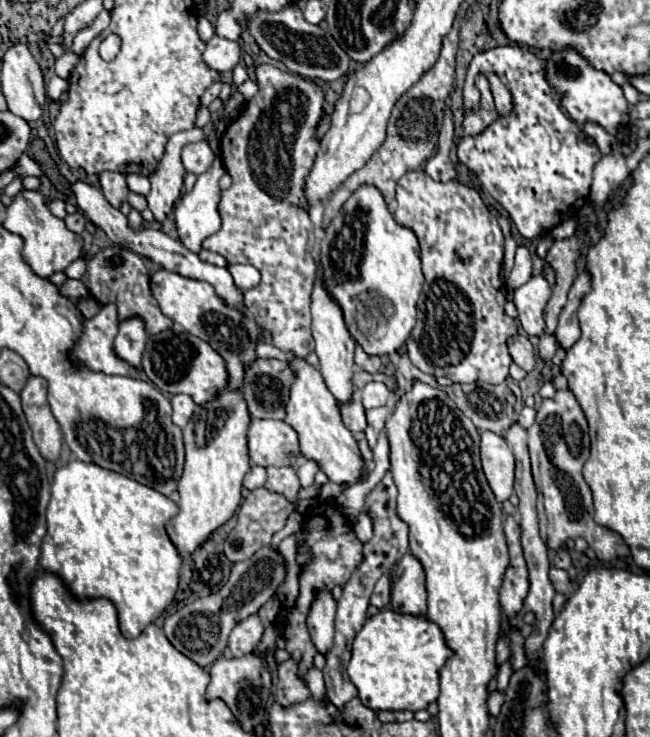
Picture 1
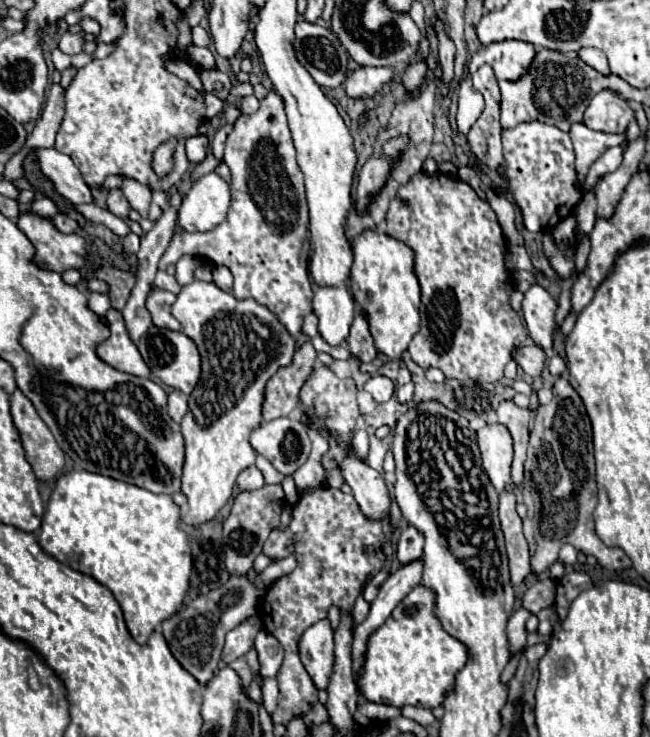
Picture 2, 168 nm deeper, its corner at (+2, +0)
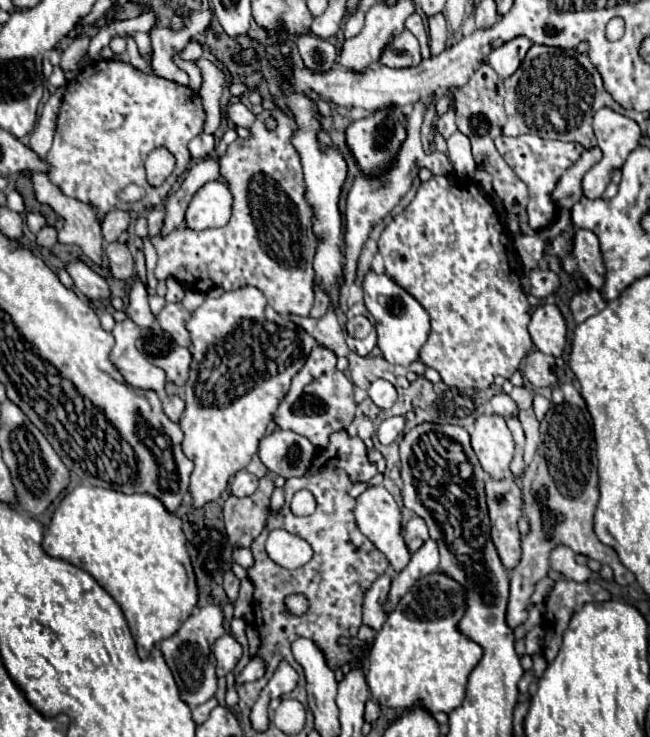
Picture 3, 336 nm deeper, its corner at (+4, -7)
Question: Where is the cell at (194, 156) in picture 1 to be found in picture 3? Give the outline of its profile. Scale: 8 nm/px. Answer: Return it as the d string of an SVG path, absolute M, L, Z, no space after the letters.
M207 133L193 137L189 143L189 151L191 151L193 159L205 159L213 153L213 149L215 149L215 137L207 135Z

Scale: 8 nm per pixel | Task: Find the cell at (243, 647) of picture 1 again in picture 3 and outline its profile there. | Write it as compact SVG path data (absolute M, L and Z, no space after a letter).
M229 633L223 635L221 639L217 639L211 649L213 649L213 655L217 659L217 677L225 677L237 665L237 661L243 655L241 645Z

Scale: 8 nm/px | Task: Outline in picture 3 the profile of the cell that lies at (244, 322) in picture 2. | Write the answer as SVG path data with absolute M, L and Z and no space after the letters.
M241 287L237 291L225 291L221 297L205 297L203 305L193 311L187 323L191 333L191 371L185 383L185 411L179 427L185 433L183 453L195 463L191 473L193 505L203 507L207 501L219 499L229 485L229 479L247 467L257 453L257 445L265 435L269 421L273 419L281 399L287 395L291 379L301 371L305 359L315 347L315 339L299 329L293 321L283 319L273 307L269 307L265 295L257 287Z

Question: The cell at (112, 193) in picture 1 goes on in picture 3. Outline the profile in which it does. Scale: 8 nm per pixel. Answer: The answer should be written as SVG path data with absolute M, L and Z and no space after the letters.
M111 211L111 213L107 213L107 217L101 223L101 231L103 231L105 241L109 241L109 243L117 241L119 235L123 231L127 231L129 221L131 221L131 215L127 211Z

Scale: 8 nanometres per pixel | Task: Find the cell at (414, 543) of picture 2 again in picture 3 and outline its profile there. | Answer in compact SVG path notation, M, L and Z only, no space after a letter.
M413 517L407 525L405 525L405 541L407 541L407 547L411 553L415 553L427 539L429 539L429 531L427 531L427 525L421 517Z

